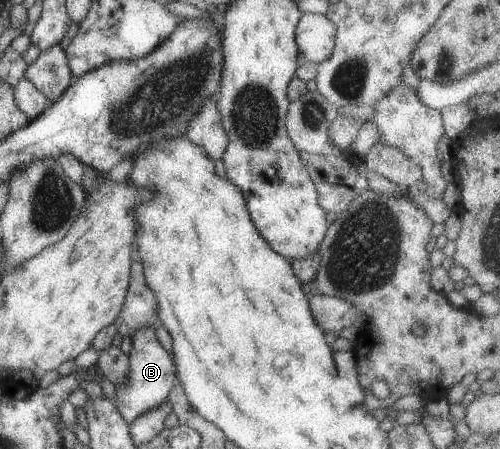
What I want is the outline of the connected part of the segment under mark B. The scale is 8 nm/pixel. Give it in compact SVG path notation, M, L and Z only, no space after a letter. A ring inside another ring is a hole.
M154 326L136 330L132 341L132 349L129 354L130 370L124 377L124 382L118 384L115 388L116 394L114 394L113 401L118 412L122 414L122 418L128 424L136 420L138 416L142 416L144 412L164 404L169 392L179 383L174 355L162 347L156 336L156 328Z

